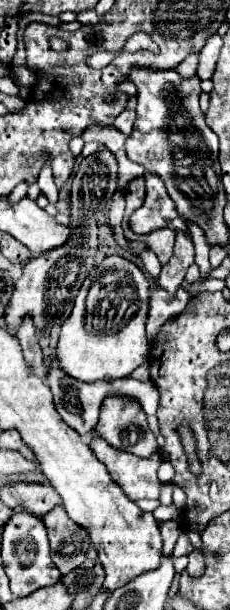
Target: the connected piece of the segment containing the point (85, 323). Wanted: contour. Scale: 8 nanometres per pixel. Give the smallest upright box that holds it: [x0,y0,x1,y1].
[57,256,151,382]

